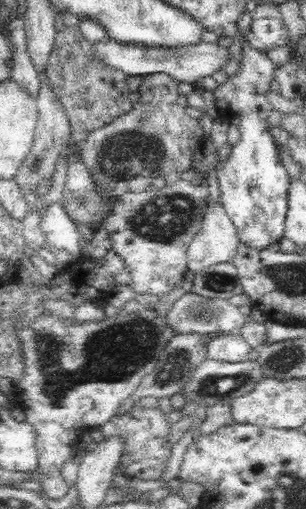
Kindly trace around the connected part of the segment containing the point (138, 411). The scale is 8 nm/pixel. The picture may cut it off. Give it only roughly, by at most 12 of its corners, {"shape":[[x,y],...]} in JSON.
{"shape":[[133,406],[100,428],[122,435],[119,469],[142,484],[170,458],[171,424],[157,408]]}

